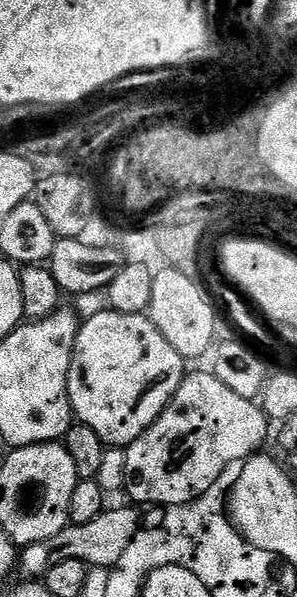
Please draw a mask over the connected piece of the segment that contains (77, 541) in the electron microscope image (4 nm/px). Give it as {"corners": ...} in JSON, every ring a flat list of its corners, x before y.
{"corners":[[118,506,115,510,107,508,100,516,96,516,96,520,88,520,88,524,68,524,60,532,56,532,56,536,48,536,48,540,36,540,36,544,21,547,17,565,20,574,22,570,21,577,26,580,45,579,46,574,64,560,80,560,90,568,115,566,140,529,140,514,138,518,136,511,129,510,134,508,126,506]]}

